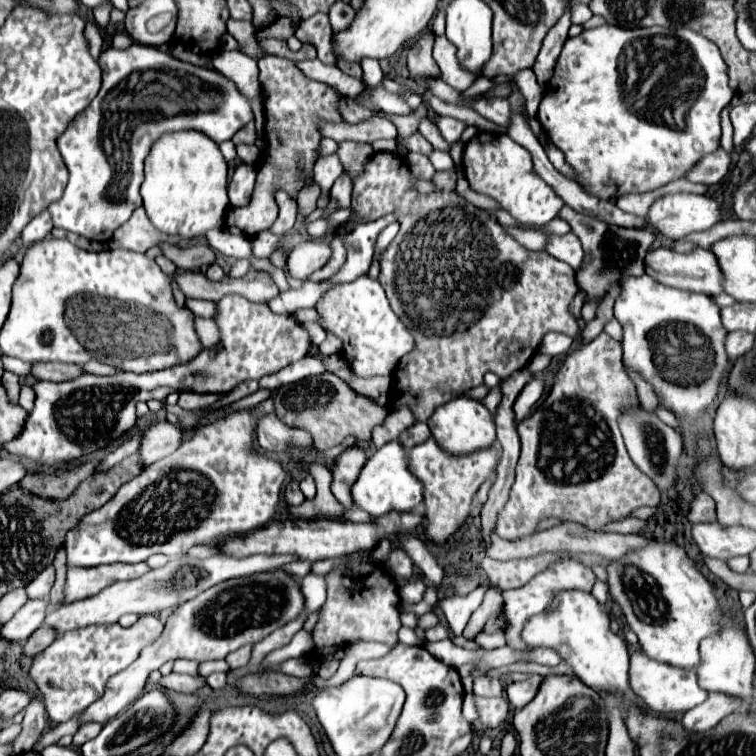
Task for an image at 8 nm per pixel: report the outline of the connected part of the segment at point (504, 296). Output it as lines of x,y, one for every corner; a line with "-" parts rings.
374,153
364,171
352,179
352,209
358,223
370,223
394,213
400,231
394,243
380,255
380,285
386,291
390,307
414,337
414,349
406,353
394,373
396,403
408,403
418,421
426,421
436,407
472,387
482,385
482,377
492,371
500,379
510,377
516,369
528,365
538,351
542,337
550,331
576,337
578,321
572,319
568,305
576,295
576,277
570,265
538,251
528,251
514,241
498,219
468,201
456,191
454,171
436,171
432,177
434,191
422,195
416,191
416,177
406,159
398,153

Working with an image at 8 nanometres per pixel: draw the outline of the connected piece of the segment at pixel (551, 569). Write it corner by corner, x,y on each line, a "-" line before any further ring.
558,559
554,565
548,565
542,573
538,573
526,587
520,589
512,589
512,591
504,591
504,613
508,619
508,627
506,627
506,635
508,635
508,645
514,649
532,649
528,645
522,645
522,639
518,637
518,633
522,631
522,625
526,621
526,617
540,613
542,609
546,609
546,605
550,603
550,599
560,593
562,589
586,589
590,591
592,585
596,581
596,575
592,573
590,567
586,567
582,561
576,559

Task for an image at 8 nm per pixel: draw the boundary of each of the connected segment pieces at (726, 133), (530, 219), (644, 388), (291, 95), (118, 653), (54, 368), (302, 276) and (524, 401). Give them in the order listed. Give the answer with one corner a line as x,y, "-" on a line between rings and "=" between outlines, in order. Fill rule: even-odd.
728,109
722,111
722,147
726,151
732,151
732,123
728,117
=
488,131
476,133
464,147
462,167
468,177
470,187
476,193
484,193
496,199
520,223
542,229
550,219
554,219
554,215
564,205
562,199
554,193
554,189
550,189
546,181
534,175
532,155
516,141
510,141
508,135
488,133
=
624,365
624,369
626,369
628,377
632,379
632,383
636,385
636,393
638,393
638,399
640,399
642,407
654,411
654,407
658,405
658,397
656,397
656,393
654,393
654,387
652,387
640,373
636,373
634,369
628,369
626,365
=
264,57
258,61
260,67
260,83
266,85
266,101
264,101
264,143
266,149
262,151
262,163
256,167
256,189
252,201
246,207
230,207
226,211
226,229
236,235
254,237
260,231
270,229
276,221
278,207
274,199
274,192
286,189
286,193
296,199
298,197
298,183
310,181
314,163
318,159
318,149
322,141
320,121
328,119
330,123
344,121
338,111
338,101
342,95
320,81
308,79
290,59
284,57
=
142,615
132,627
114,625
90,625
78,629
76,633
64,633
54,639
54,643
34,657
28,677
36,683
44,697
44,707
54,723
64,723
76,713
84,711
86,705
102,697
106,681
110,675
120,673
130,663
134,663
144,649
154,639
160,637
164,623
156,615
=
34,363
30,375
46,381
70,381
84,374
82,367
72,363
=
308,239
294,247
294,251
286,259
286,271
290,277
306,281
314,271
322,269
330,259
330,243
328,239
=
532,379
522,391
520,395
516,397
514,401
514,415
516,415
516,423
522,421
526,415
530,415
534,403
542,397
542,391
544,391
544,385
540,379

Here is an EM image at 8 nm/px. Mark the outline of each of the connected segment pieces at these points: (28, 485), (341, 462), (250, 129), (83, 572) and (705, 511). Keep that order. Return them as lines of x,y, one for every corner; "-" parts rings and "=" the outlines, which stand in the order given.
86,463
72,471
60,469
50,475
30,473
18,485
20,485
20,489
24,489
26,493
32,493
36,497
50,499
50,501
62,501
74,493
74,489
78,487
80,481
84,481
86,477
92,475
94,467
96,467
94,463
=
348,447
344,449
332,465
332,493
334,497
348,509
352,509
352,501
350,501
350,485
354,485
354,481
358,479
358,473
362,469
362,465
366,463
366,453
360,447
=
253,121
248,123
246,127
242,127
242,129
240,129
240,131
238,131
238,133
236,133
232,138
232,141
234,142
235,145
240,143
253,145
255,144
256,140
257,133
=
134,563
134,565
98,565
96,569
78,569
72,567
68,569
66,575
66,585
64,585
64,599
62,603
72,603
78,599
86,599
108,585
116,581
126,581
140,577
142,573
148,571
146,563
=
700,491
692,499
690,511
688,511
688,521
690,523
702,523
702,521
712,523
712,521
716,521
716,505
714,505
714,499
708,493

